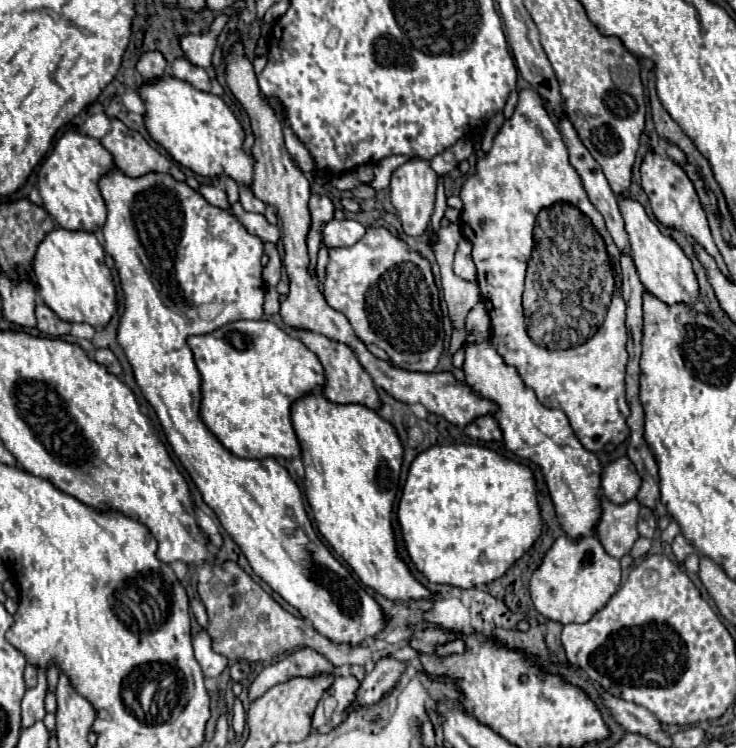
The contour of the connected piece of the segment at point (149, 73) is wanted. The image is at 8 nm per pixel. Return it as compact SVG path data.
M157 50L145 52L139 58L139 62L137 62L137 70L143 76L143 80L157 80L157 78L161 78L165 66L167 66L167 62L165 62L163 54L157 52Z

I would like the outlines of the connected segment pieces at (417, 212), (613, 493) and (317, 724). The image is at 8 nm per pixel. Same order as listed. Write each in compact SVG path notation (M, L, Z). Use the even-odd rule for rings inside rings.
M413 158L411 162L399 166L391 178L391 204L395 206L403 231L412 237L421 236L431 224L431 214L435 208L435 188L437 188L437 174L431 170L427 160Z
M619 458L603 468L603 496L613 504L625 504L635 498L641 486L641 476L629 458Z
M339 676L335 682L323 692L317 710L313 714L313 730L315 732L331 732L347 718L347 706L355 700L355 692L359 688L359 680L355 676Z

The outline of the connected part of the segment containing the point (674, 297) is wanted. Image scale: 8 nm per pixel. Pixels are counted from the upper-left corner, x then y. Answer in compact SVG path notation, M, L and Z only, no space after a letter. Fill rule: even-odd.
M619 194L617 202L619 202L621 216L625 220L625 232L629 236L631 258L635 262L635 268L639 272L643 286L651 294L659 296L659 300L663 300L665 304L685 302L685 304L695 306L699 300L699 284L697 284L691 260L683 254L683 250L677 246L677 242L673 238L665 236L659 230L659 226L653 220L649 220L649 216L645 214L645 208L637 200Z

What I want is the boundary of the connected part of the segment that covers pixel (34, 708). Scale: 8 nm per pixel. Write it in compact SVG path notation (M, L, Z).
M39 670L39 682L35 688L29 688L21 700L21 728L33 726L37 720L45 718L45 692L47 692L47 678L45 670Z

